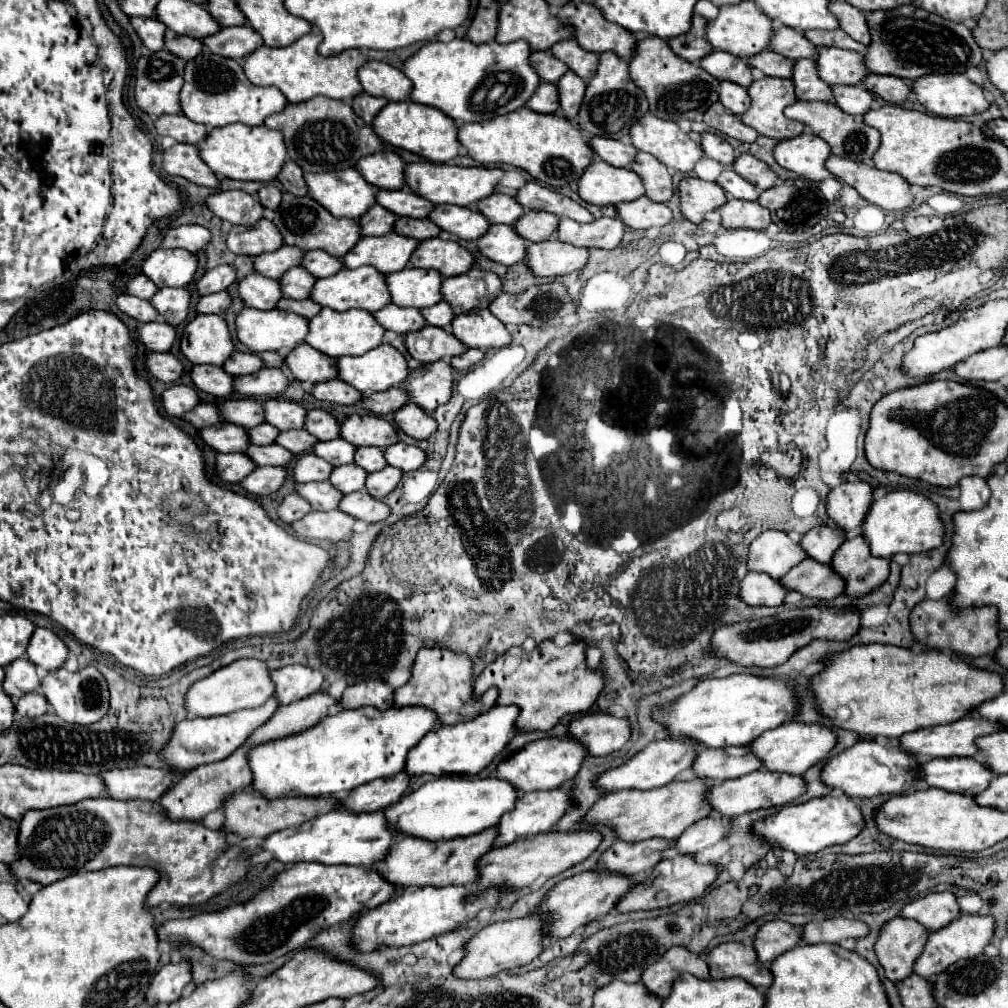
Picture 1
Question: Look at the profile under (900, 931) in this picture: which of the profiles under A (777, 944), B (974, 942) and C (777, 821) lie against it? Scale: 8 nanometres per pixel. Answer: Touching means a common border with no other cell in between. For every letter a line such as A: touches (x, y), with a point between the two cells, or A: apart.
A: apart
B: touches (921, 953)
C: apart

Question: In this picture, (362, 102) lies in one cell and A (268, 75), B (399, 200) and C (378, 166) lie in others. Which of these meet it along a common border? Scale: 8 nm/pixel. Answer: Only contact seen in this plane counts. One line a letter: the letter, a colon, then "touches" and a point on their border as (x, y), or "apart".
A: touches (356, 95)
B: apart
C: apart

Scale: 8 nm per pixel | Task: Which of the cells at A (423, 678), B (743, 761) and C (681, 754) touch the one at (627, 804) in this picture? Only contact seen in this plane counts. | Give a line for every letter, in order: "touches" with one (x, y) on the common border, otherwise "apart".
A: apart
B: touches (703, 779)
C: touches (637, 789)

